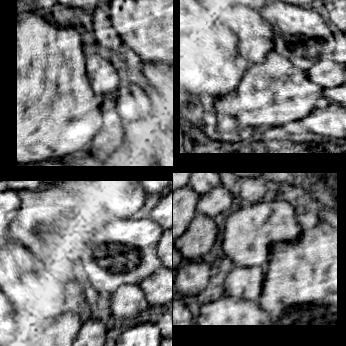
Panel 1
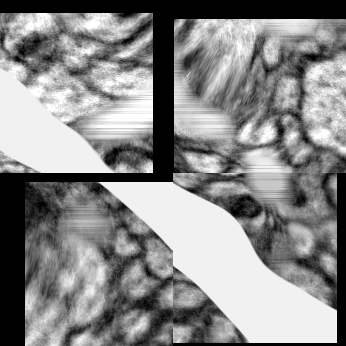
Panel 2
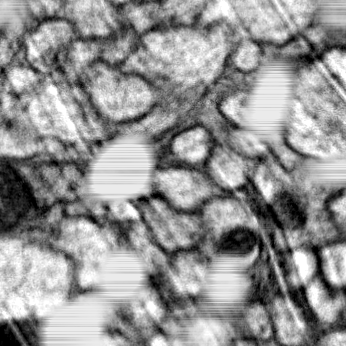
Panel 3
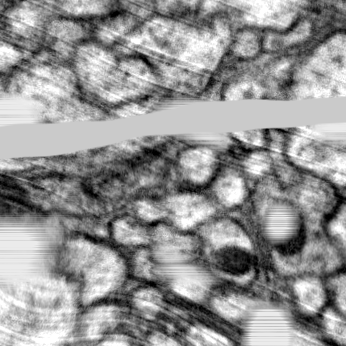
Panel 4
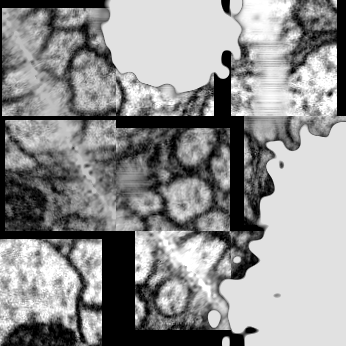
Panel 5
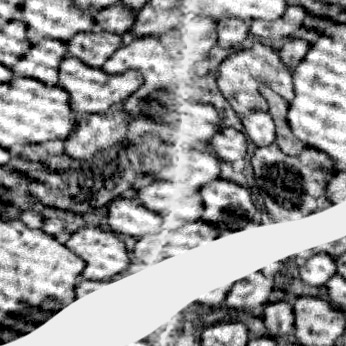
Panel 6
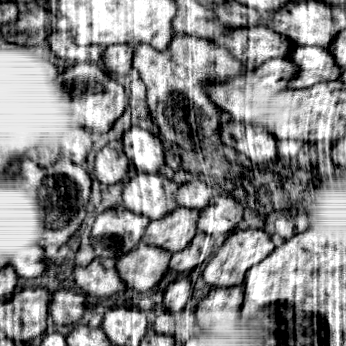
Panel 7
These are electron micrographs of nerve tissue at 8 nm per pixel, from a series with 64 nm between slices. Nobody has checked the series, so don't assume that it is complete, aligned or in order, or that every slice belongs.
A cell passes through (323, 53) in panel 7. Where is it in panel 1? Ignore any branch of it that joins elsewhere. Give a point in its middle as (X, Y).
(253, 31)

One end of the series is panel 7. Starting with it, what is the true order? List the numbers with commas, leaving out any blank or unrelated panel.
7, 6, 5, 4, 3, 2, 1

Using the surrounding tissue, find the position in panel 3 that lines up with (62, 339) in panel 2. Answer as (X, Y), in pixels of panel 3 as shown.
(61, 293)

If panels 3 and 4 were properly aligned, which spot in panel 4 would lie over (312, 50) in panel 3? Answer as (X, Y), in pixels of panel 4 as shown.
(316, 34)

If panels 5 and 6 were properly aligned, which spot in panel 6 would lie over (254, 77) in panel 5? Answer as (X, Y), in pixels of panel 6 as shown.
(263, 58)

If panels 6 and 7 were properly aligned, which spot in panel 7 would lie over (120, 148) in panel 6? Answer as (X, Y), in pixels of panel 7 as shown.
(222, 154)

